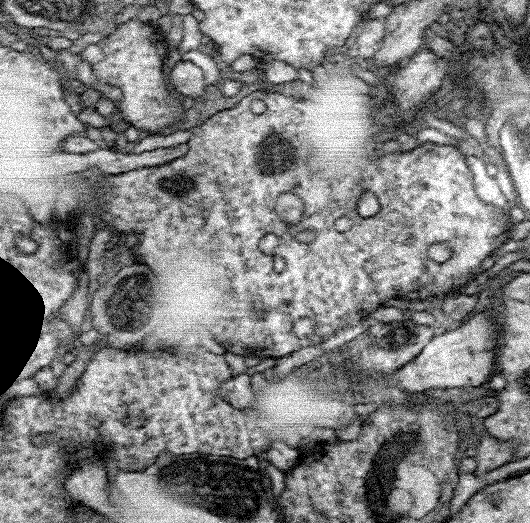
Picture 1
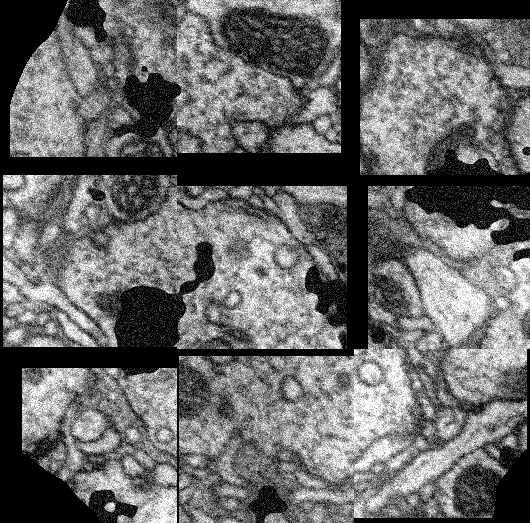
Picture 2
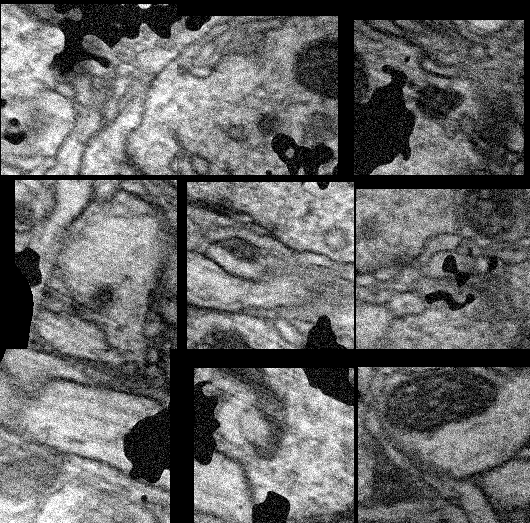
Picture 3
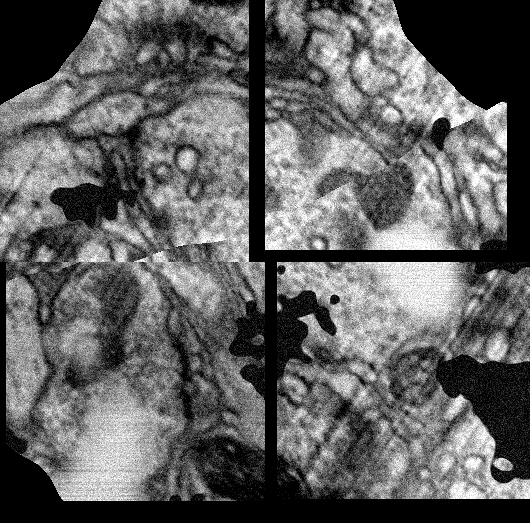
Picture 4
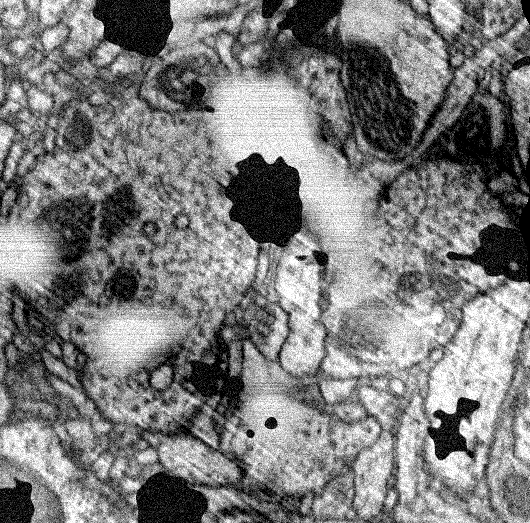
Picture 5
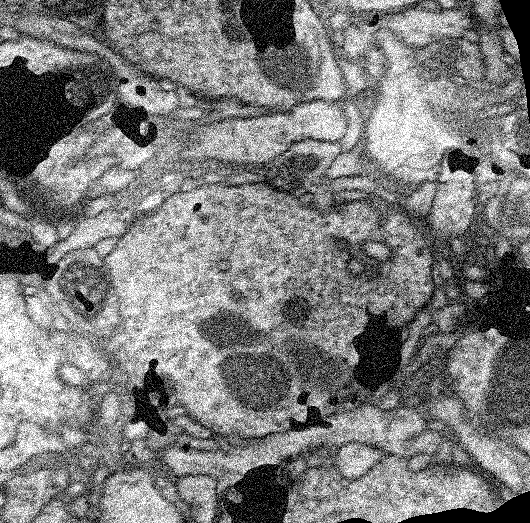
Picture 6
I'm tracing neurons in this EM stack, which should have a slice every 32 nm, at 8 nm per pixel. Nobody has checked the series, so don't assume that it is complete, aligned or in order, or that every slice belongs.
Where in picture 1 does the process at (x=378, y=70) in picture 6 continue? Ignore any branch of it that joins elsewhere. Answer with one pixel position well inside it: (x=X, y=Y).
(x=481, y=408)

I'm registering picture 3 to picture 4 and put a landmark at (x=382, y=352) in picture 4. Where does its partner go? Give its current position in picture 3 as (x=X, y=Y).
(x=444, y=216)

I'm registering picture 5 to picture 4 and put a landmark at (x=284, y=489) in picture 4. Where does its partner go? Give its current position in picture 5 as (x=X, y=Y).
(x=362, y=70)

